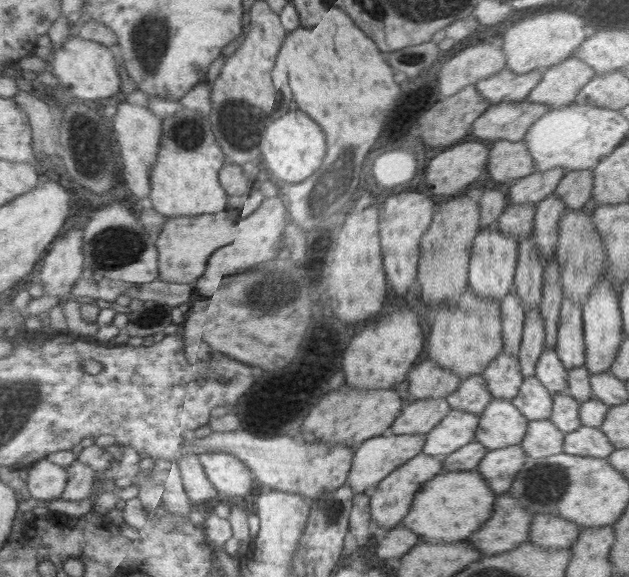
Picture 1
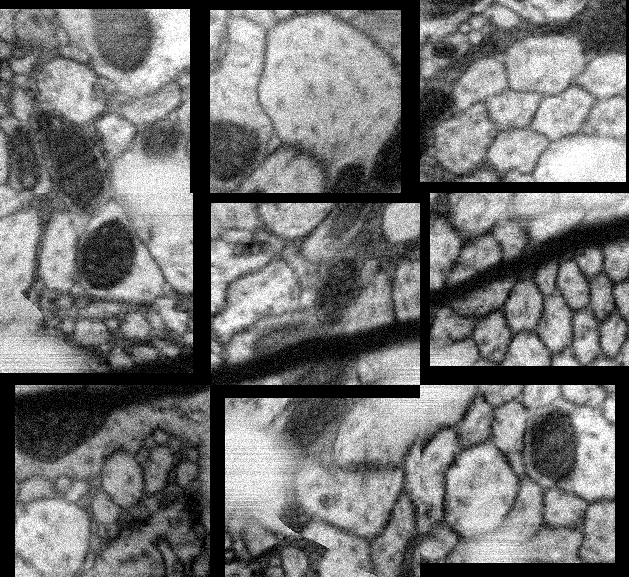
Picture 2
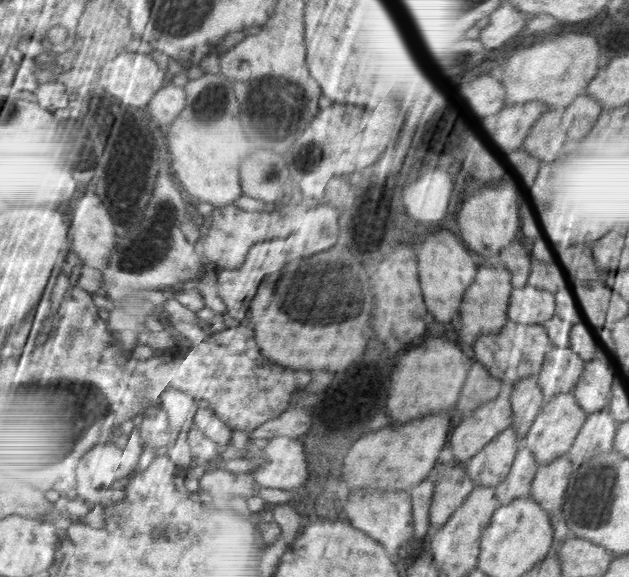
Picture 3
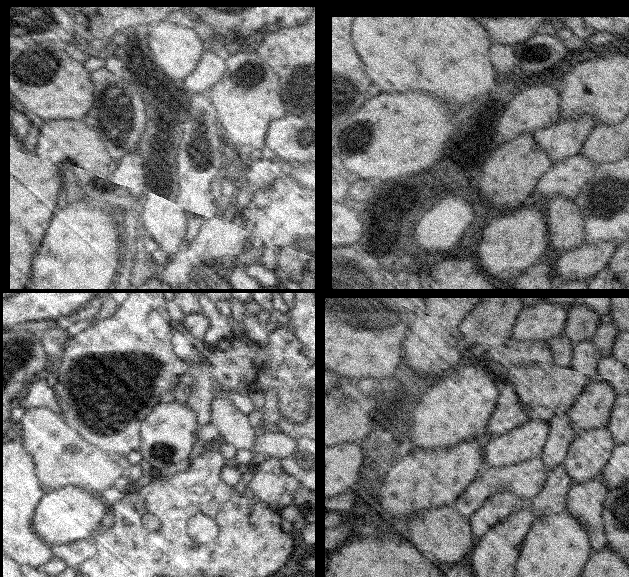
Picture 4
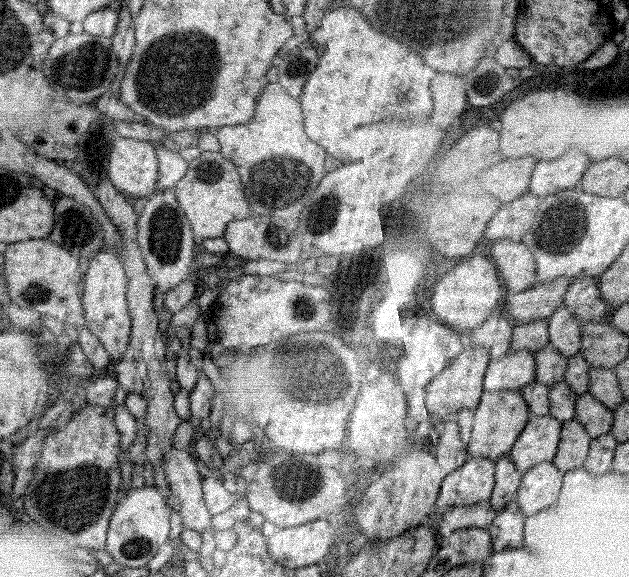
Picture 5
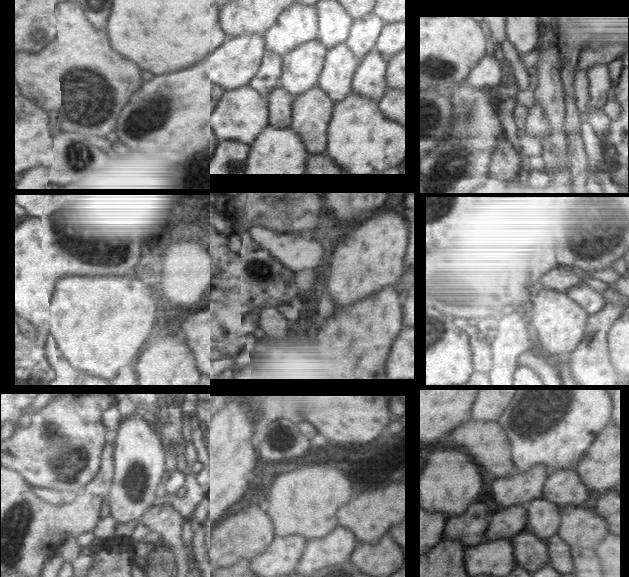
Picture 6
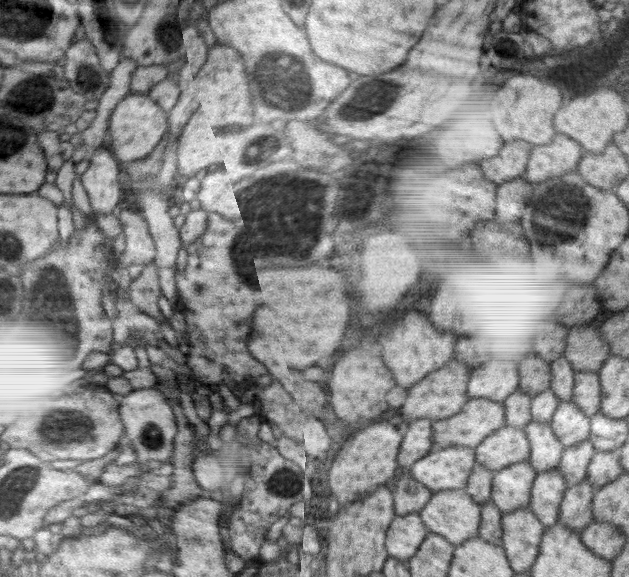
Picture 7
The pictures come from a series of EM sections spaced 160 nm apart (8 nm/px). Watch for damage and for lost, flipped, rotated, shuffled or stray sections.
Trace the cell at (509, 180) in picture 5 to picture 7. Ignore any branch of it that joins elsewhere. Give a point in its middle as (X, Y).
(512, 164)

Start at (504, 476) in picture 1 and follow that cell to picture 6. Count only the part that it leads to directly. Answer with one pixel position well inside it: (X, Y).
(312, 112)

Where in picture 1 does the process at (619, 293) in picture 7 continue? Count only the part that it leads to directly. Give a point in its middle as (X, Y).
(616, 176)

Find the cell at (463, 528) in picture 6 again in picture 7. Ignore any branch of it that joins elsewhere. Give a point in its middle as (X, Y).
(476, 351)

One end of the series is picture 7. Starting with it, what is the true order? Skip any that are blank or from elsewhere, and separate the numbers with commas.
7, 6, 5, 4, 3, 2, 1

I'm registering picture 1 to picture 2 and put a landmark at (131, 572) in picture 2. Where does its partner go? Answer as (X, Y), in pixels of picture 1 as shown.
(53, 553)

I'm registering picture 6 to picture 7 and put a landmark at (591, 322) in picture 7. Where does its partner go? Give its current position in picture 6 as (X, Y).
(579, 515)

